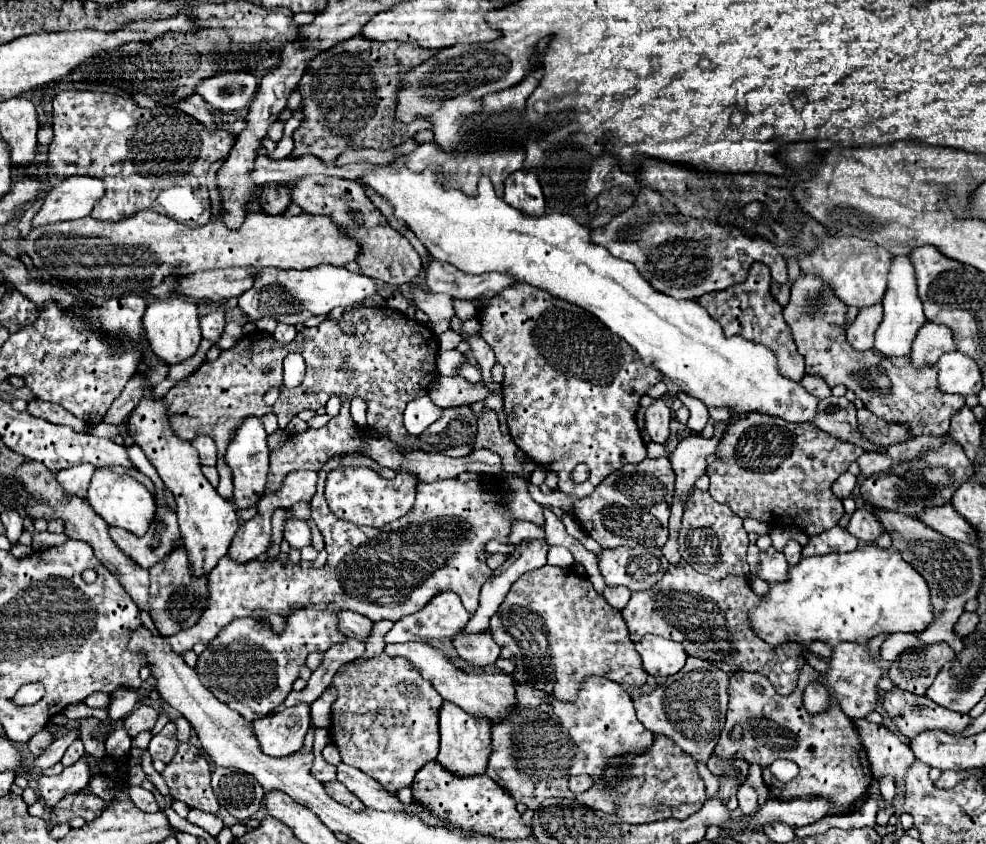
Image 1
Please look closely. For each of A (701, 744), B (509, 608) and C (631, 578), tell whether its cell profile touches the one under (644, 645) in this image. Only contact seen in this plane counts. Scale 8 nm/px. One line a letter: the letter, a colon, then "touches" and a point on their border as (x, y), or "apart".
A: touches (677, 671)
B: touches (640, 659)
C: apart

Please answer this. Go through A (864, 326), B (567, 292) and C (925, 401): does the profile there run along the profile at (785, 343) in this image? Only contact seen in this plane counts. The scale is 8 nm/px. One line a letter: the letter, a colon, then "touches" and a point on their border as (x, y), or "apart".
A: apart
B: touches (762, 345)
C: touches (792, 340)

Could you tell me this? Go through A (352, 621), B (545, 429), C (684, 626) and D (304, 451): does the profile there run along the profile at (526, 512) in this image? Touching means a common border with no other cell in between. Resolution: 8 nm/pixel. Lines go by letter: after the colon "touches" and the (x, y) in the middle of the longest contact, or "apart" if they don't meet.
A: touches (357, 613)
B: apart
C: apart
D: touches (328, 460)

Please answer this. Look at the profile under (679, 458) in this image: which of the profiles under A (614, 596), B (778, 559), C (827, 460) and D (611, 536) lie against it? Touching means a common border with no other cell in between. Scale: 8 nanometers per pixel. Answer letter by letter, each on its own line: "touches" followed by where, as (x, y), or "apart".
A: apart
B: apart
C: touches (725, 429)
D: touches (674, 475)

